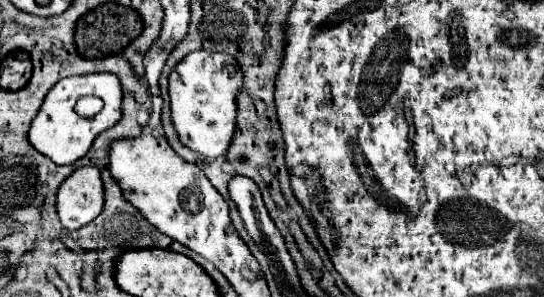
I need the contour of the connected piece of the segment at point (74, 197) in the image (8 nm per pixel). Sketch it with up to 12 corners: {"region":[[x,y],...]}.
{"region":[[75,169],[61,183],[55,209],[75,231],[103,209],[99,169]]}

